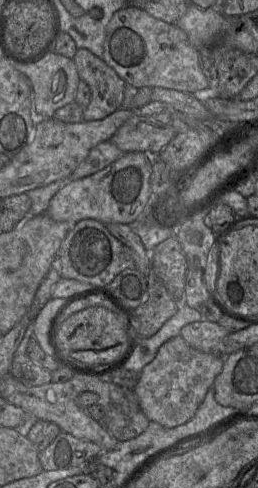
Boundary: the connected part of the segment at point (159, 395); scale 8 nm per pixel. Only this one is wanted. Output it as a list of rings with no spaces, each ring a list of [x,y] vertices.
[[[180,335],[163,343],[155,358],[141,370],[138,383],[133,389],[148,420],[166,428],[180,426],[189,421],[221,373],[224,357],[197,350]]]

